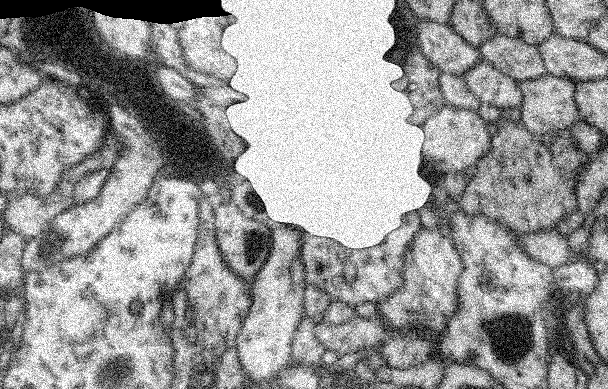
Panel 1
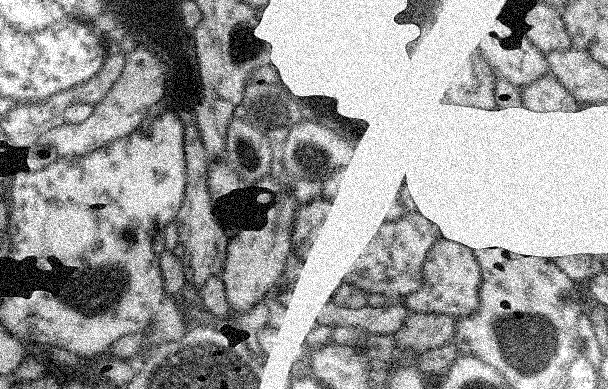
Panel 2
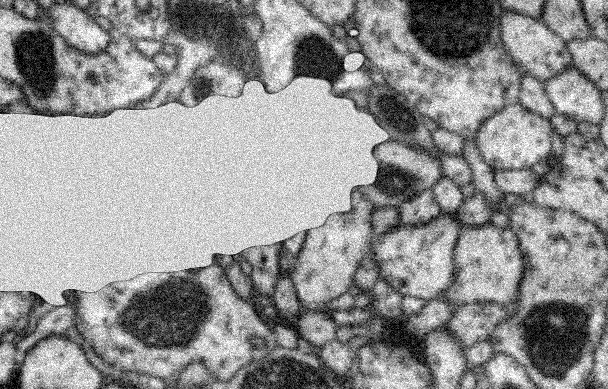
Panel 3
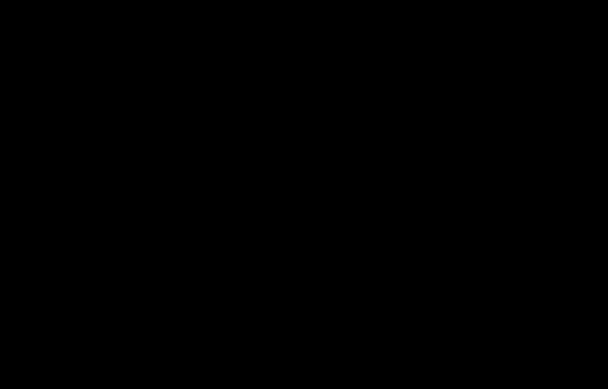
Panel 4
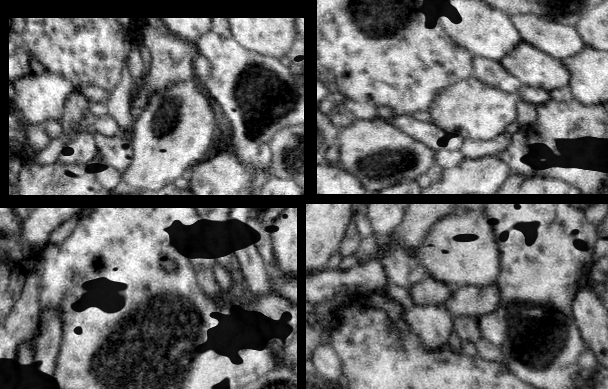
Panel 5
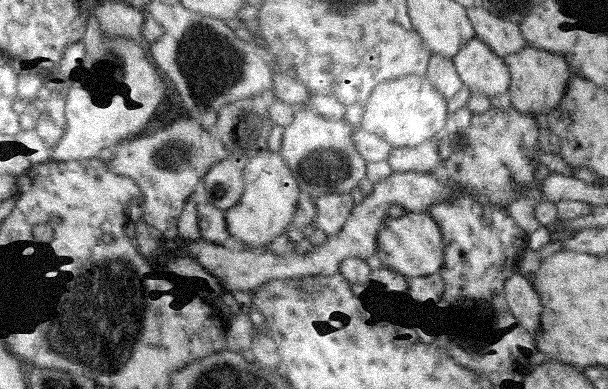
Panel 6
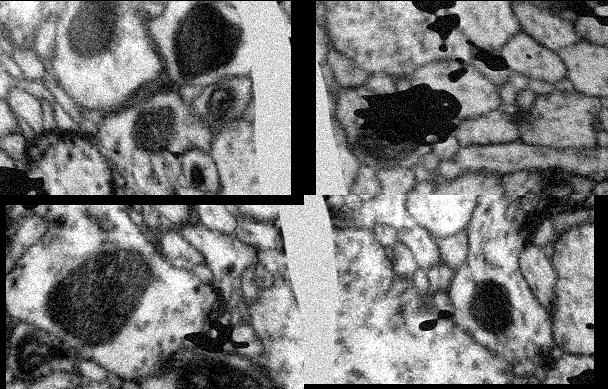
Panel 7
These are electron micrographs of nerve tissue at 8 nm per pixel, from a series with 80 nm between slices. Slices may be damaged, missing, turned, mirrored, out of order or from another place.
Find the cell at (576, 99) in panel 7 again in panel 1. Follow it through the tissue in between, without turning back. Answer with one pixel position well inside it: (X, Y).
(525, 179)

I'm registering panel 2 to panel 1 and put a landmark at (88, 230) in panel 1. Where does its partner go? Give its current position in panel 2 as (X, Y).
(81, 149)

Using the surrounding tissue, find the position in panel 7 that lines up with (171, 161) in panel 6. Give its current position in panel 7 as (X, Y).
(151, 137)

